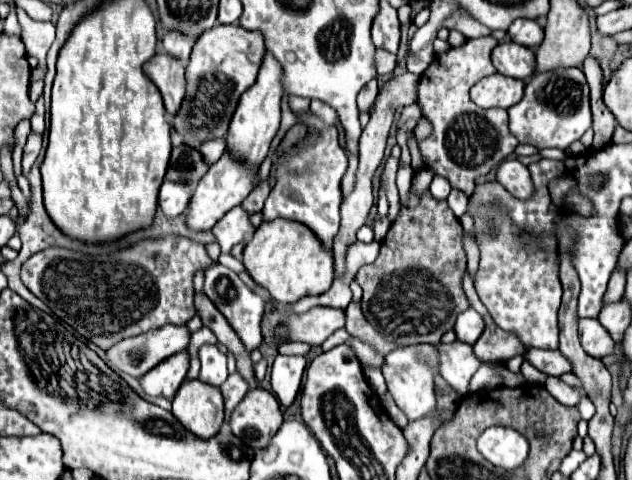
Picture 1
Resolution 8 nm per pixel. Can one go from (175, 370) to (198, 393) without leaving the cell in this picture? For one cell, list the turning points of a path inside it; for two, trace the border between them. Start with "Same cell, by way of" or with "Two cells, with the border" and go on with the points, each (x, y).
Two cells, with the border (172, 401), (175, 397), (175, 394), (177, 393), (177, 390), (179, 390), (179, 388), (182, 386), (182, 383), (186, 379)

